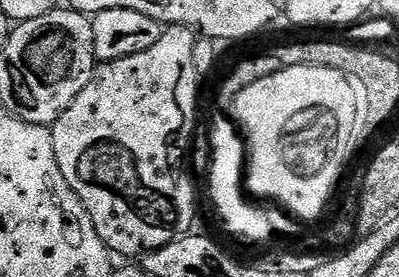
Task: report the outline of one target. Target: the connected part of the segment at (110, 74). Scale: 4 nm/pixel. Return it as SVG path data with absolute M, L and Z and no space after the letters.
M165 26L160 32L160 40L150 45L150 49L109 63L100 63L90 85L86 85L86 89L82 89L82 93L74 97L74 105L70 105L70 109L66 109L66 113L62 113L62 117L58 117L58 121L51 124L54 157L58 157L58 169L62 169L62 177L66 177L70 189L74 189L74 193L82 201L98 237L102 237L109 252L117 256L120 254L143 257L150 251L157 251L170 245L176 239L183 239L193 230L192 222L196 219L196 183L192 180L191 169L188 168L188 150L192 147L192 134L196 131L196 102L200 99L200 83L202 83L202 76L195 71L194 65L197 38L197 32L190 27Z

